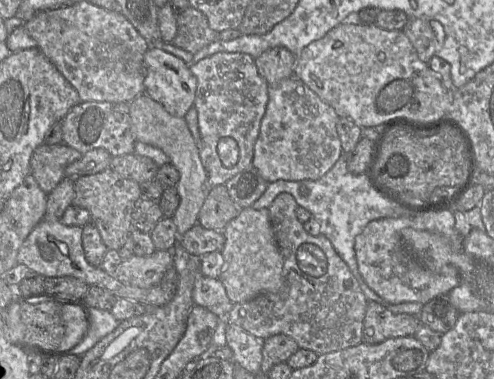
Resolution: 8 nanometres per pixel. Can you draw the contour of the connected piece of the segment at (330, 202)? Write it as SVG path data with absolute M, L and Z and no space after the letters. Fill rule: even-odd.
M343 153L335 165L317 180L287 181L278 180L268 183L264 194L252 205L254 209L269 208L280 193L289 193L297 204L307 209L321 225L321 234L330 240L333 247L349 267L358 281L368 302L375 301L393 313L407 313L419 316L423 305L419 302L404 302L391 304L377 295L365 283L359 272L355 253L355 239L370 222L383 218L398 218L406 215L406 211L396 203L382 197L370 185L365 173L355 175L349 172L347 154ZM302 190L309 191L308 196L302 195Z

